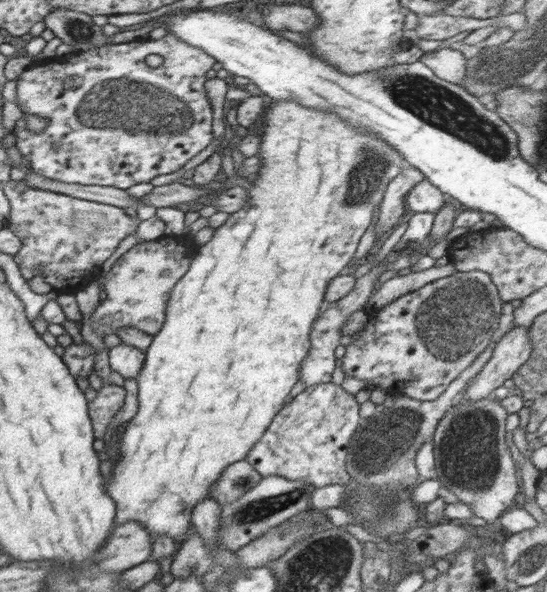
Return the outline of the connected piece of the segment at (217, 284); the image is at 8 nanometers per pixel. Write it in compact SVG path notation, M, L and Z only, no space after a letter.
M276 100L276 104L265 111L264 130L261 134L259 154L263 165L250 177L254 186L246 192L248 201L242 210L228 217L224 225L215 230L211 240L198 248L198 256L193 259L190 271L173 289L161 331L153 336L153 342L145 352L145 361L135 379L138 384L138 411L127 422L120 447L118 460L112 468L109 493L117 505L116 528L127 522L142 522L156 539L162 534L170 536L177 545L193 531L193 508L202 500L211 497L213 485L230 465L245 460L250 449L262 438L273 418L285 405L286 396L299 380L299 368L310 351L310 334L314 321L326 305L324 293L332 278L345 273L346 267L354 263L354 253L361 237L374 218L375 207L383 200L387 184L401 173L403 168L412 167L394 146L390 146L378 136L364 136L358 130L348 128L339 114L306 108L295 100Z

